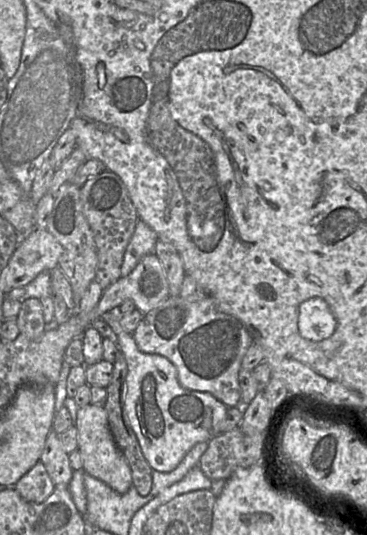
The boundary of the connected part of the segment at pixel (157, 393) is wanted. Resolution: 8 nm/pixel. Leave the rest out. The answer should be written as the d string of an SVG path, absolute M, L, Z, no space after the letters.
M109 312L102 314L100 319L104 320L117 334L117 345L128 367L125 386L121 393L124 422L134 433L150 467L155 471L171 472L196 444L208 443L212 437L220 434L219 425L227 418L228 407L208 392L183 388L178 381L177 370L172 362L163 356L147 354L139 350L132 335L122 330L119 318Z

